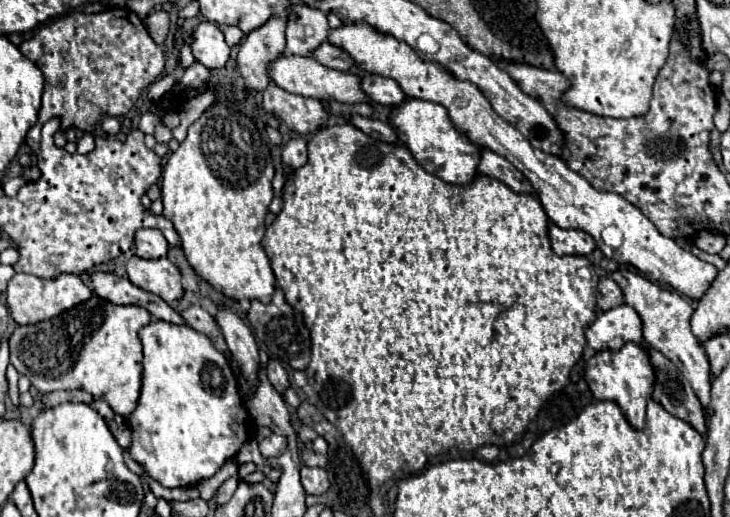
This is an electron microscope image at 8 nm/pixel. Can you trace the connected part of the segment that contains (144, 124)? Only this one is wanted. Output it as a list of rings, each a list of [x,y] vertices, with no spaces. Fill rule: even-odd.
[[[145,113],[140,118],[138,129],[145,135],[154,134],[155,128],[159,122],[161,122],[160,117],[151,113]]]

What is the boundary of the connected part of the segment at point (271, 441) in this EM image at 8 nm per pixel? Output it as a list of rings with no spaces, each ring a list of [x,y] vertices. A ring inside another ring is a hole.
[[[270,434],[258,444],[258,448],[264,458],[276,458],[286,450],[286,438],[280,434]]]

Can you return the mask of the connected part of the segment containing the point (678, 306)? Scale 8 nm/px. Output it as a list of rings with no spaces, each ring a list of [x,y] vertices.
[[[628,268],[612,270],[610,278],[622,288],[624,302],[628,306],[632,306],[640,314],[640,318],[644,322],[644,342],[650,348],[662,352],[690,380],[698,400],[702,402],[704,410],[708,410],[708,404],[710,404],[710,384],[712,384],[710,364],[706,360],[704,348],[698,344],[696,336],[690,330],[690,316],[694,312],[692,304],[686,298],[682,298],[678,292],[672,292],[672,290],[668,290],[668,288],[648,280],[646,276],[636,274],[634,270],[628,270]]]

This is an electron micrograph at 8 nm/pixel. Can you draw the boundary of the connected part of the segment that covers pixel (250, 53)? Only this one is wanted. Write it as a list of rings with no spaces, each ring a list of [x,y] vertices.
[[[270,18],[264,26],[252,30],[246,42],[240,46],[236,68],[250,90],[262,92],[270,84],[268,66],[282,56],[286,48],[284,30],[286,24],[282,20]]]

